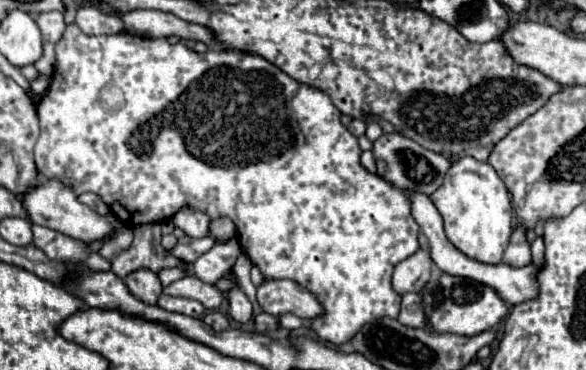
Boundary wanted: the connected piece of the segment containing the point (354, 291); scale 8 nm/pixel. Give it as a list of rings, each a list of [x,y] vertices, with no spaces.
[[[69,24],[63,38],[57,42],[57,66],[51,76],[49,90],[37,104],[37,116],[41,122],[41,136],[35,144],[35,164],[41,176],[49,180],[65,182],[75,194],[83,192],[95,192],[103,198],[103,202],[111,208],[113,214],[121,218],[121,222],[129,228],[137,224],[147,222],[167,222],[179,208],[191,206],[197,208],[209,218],[231,218],[237,226],[237,238],[241,240],[243,252],[251,258],[255,266],[261,268],[265,278],[277,278],[277,280],[293,280],[301,286],[305,286],[315,298],[323,304],[325,314],[311,320],[313,332],[327,342],[333,342],[337,346],[343,346],[365,326],[365,322],[375,322],[377,318],[397,318],[401,296],[391,290],[391,272],[393,268],[415,254],[419,250],[419,226],[411,216],[411,202],[407,194],[379,178],[377,174],[367,172],[361,162],[361,148],[357,144],[357,138],[341,124],[341,112],[331,104],[329,96],[321,90],[300,84],[287,76],[283,70],[279,70],[275,64],[267,62],[265,58],[249,52],[207,52],[197,54],[189,50],[187,46],[169,44],[167,38],[141,38],[131,34],[103,34],[103,36],[89,36],[83,34],[77,24]]]

